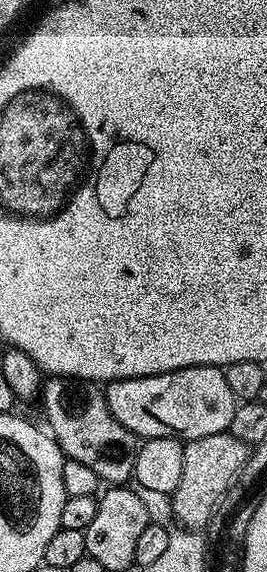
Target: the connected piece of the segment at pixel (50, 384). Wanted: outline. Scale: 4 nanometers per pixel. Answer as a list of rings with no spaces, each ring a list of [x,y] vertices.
[[[45,378],[42,400],[48,414],[46,427],[67,458],[90,465],[105,484],[124,485],[134,476],[138,437],[110,413],[104,393],[101,384],[90,383],[87,379]]]

